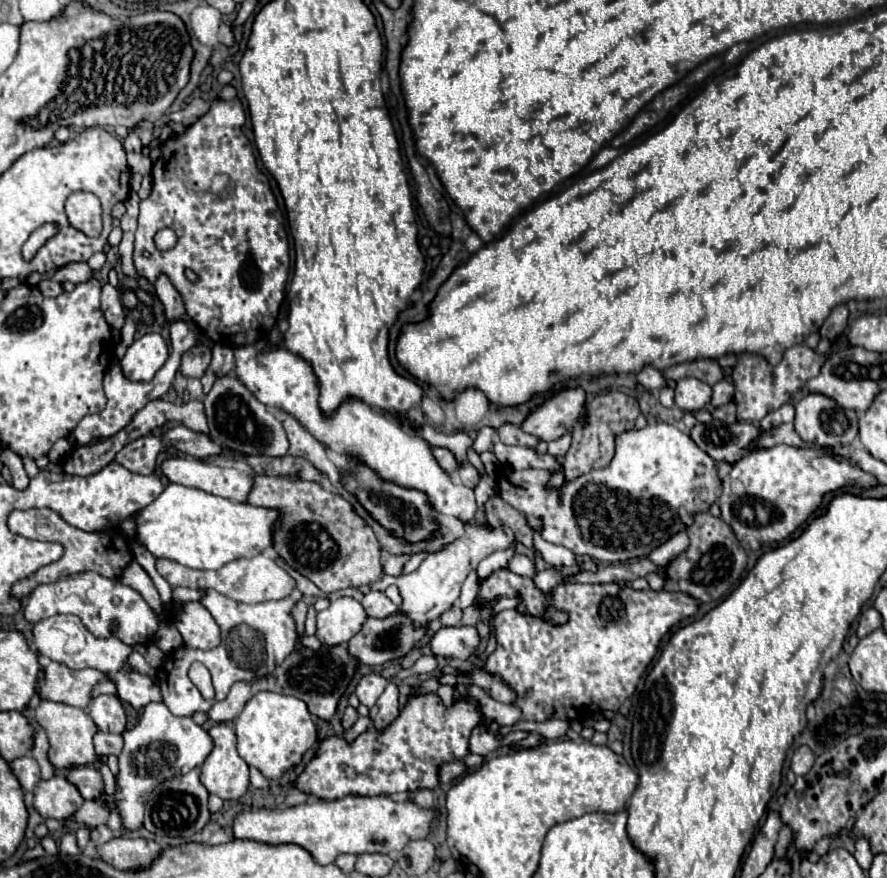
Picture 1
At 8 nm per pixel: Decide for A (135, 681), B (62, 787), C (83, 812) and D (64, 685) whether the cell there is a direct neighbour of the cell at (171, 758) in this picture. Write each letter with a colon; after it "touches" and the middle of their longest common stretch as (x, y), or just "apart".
A: touches (148, 703)
B: apart
C: touches (102, 805)
D: apart

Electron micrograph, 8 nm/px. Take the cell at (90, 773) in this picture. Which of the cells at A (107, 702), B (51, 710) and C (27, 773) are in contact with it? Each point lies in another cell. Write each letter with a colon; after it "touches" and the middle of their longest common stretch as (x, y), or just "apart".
A: apart
B: touches (81, 766)
C: apart

